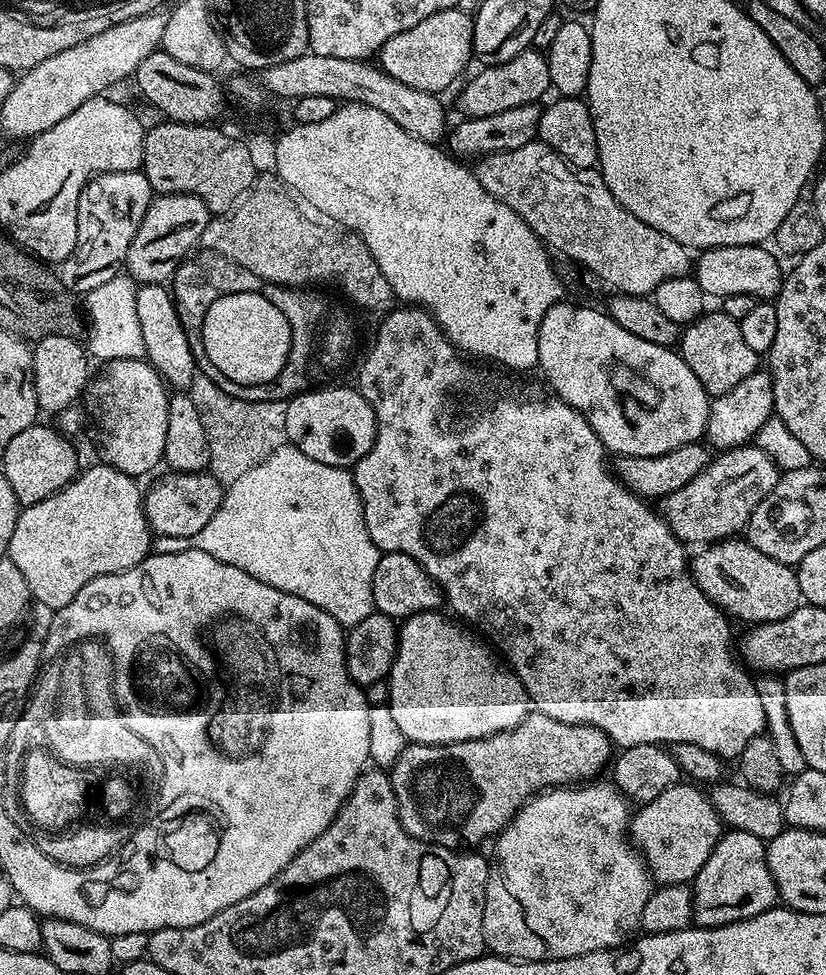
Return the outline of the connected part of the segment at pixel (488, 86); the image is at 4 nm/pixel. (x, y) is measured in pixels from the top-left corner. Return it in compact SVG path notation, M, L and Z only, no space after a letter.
M531 46L523 48L514 58L501 64L489 64L479 69L481 72L460 92L460 108L465 117L498 114L514 106L526 106L543 101L543 96L550 92L550 66L543 51Z

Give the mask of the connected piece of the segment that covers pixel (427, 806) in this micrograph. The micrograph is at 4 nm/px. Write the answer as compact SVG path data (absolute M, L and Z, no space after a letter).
M532 710L510 731L486 738L453 744L405 743L390 775L406 834L430 845L468 850L476 846L472 844L491 841L536 793L595 781L613 756L612 740L602 730L558 722Z

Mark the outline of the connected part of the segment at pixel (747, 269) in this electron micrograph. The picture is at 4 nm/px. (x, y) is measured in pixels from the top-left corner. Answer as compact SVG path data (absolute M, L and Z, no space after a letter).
M747 244L746 246L718 246L703 249L695 257L694 275L698 286L702 286L705 297L723 298L734 294L750 294L757 301L768 302L780 295L782 268L777 253L764 244Z

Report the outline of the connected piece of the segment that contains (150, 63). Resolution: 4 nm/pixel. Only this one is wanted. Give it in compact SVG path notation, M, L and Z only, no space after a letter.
M163 50L152 52L142 62L138 62L138 70L134 77L136 88L161 112L161 117L174 124L206 124L216 122L220 111L224 108L226 92L220 89L217 77L210 72L194 70L194 66L182 66L182 62L174 62L170 54Z

